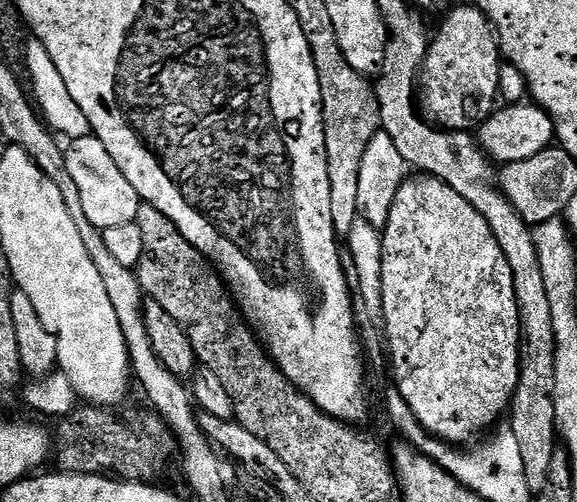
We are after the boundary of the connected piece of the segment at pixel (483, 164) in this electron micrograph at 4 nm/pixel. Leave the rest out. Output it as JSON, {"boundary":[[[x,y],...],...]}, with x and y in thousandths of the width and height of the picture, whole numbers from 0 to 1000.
{"boundary":[[[688,84],[676,86],[667,133],[660,137],[650,167],[660,261],[674,269],[678,283],[685,283],[692,307],[698,307],[711,337],[775,363],[782,378],[809,394],[809,402],[816,402],[816,410],[823,410],[823,418],[837,426],[886,530],[903,635],[905,689],[901,753],[889,801],[884,805],[882,855],[899,878],[915,950],[927,952],[927,946],[945,944],[950,936],[951,920],[965,894],[965,859],[958,809],[962,659],[946,572],[941,566],[941,544],[936,538],[936,518],[929,510],[924,464],[919,448],[910,444],[893,410],[886,410],[886,402],[858,365],[858,329],[841,309],[832,285],[821,273],[818,279],[813,263],[759,259],[742,237],[733,235],[719,197],[726,143],[719,127],[716,135],[714,124],[702,120],[707,112],[705,98],[693,96]]]}

